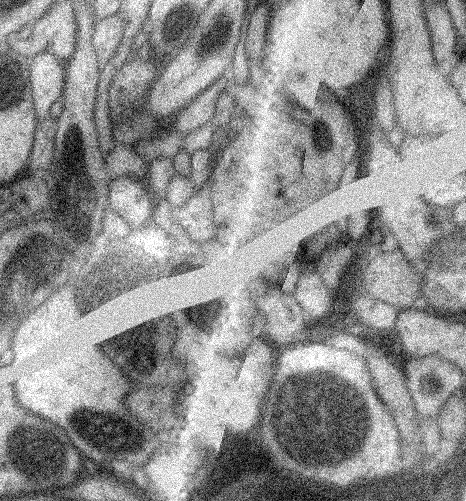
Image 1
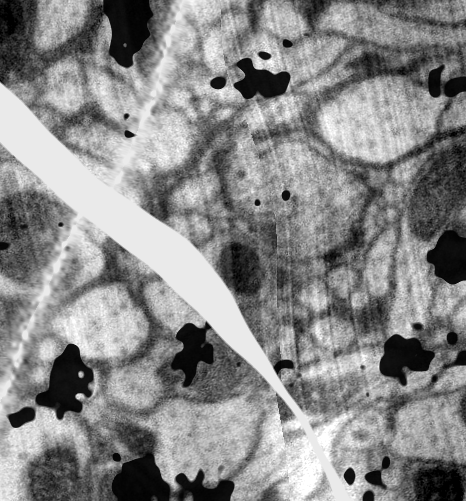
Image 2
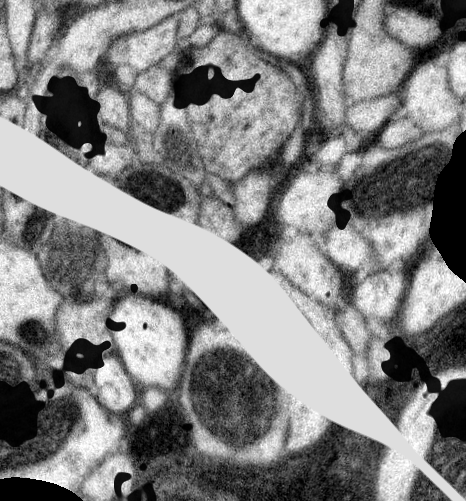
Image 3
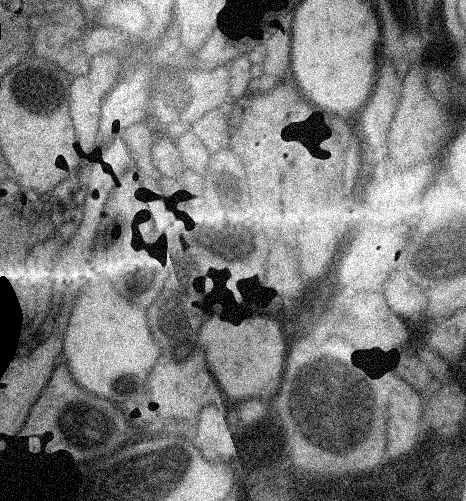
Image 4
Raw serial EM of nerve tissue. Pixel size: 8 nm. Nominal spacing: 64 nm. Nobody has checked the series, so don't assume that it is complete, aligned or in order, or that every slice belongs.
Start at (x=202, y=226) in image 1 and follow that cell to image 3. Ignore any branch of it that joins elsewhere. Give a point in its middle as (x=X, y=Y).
(x=144, y=112)

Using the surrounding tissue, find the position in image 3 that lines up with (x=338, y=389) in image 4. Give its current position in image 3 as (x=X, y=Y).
(x=236, y=382)

